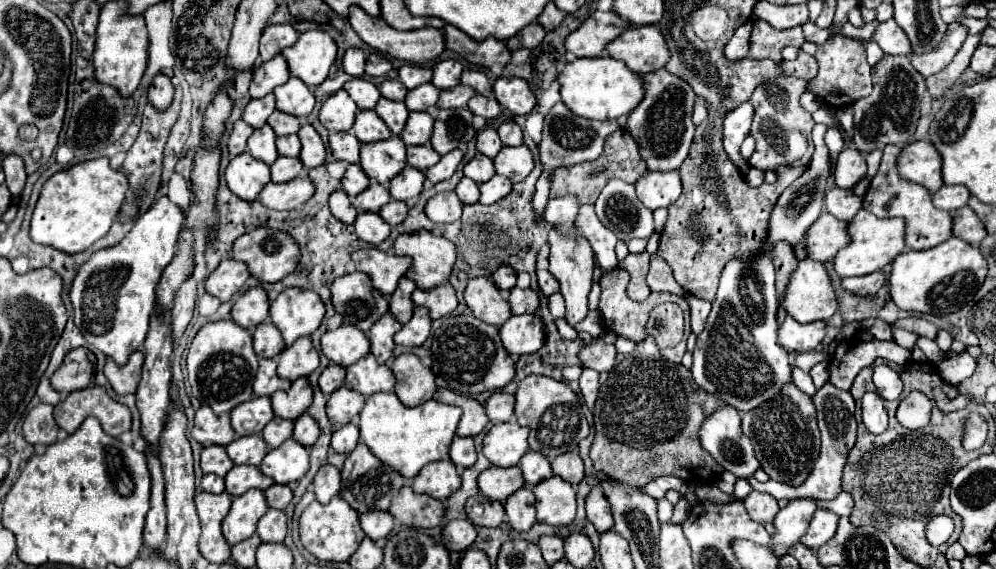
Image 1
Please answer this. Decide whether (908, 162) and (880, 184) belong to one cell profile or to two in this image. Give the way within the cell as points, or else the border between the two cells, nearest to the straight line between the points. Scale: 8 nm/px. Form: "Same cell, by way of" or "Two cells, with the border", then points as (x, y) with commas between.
Two cells, with the border (902, 149), (897, 161), (901, 177), (926, 187), (926, 190), (929, 190), (932, 194)

